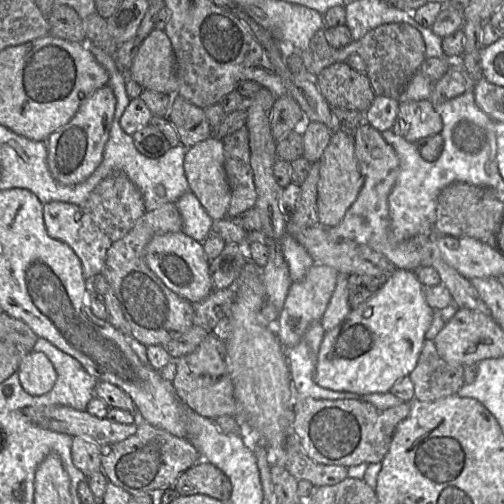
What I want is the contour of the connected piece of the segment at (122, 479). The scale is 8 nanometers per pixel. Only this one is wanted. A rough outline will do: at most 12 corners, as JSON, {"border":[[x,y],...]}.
{"border":[[138,419],[100,446],[109,482],[137,496],[174,488],[203,458],[187,439]]}

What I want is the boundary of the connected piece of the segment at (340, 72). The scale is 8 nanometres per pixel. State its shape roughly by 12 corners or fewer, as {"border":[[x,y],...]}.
{"border":[[345,62],[315,79],[332,107],[364,113],[376,97]]}

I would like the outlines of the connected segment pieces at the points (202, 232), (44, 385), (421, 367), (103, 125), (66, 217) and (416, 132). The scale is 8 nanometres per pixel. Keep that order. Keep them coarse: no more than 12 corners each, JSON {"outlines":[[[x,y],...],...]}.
{"outlines":[[[190,190],[176,201],[182,232],[203,243],[214,221]],[[42,352],[21,362],[20,384],[32,396],[52,390],[54,365]],[[426,340],[410,373],[415,402],[456,395],[464,366],[450,364]],[[96,90],[47,139],[47,165],[64,185],[99,166],[116,98]],[[44,205],[48,235],[79,258],[87,281],[112,242],[81,206]],[[431,100],[400,102],[391,130],[408,142],[440,134]]]}

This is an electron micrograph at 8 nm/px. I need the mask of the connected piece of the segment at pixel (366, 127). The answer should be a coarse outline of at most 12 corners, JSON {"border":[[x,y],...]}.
{"border":[[368,123],[353,133],[364,183],[341,223],[397,269],[421,267],[416,243],[393,241],[388,197],[399,158]]}

